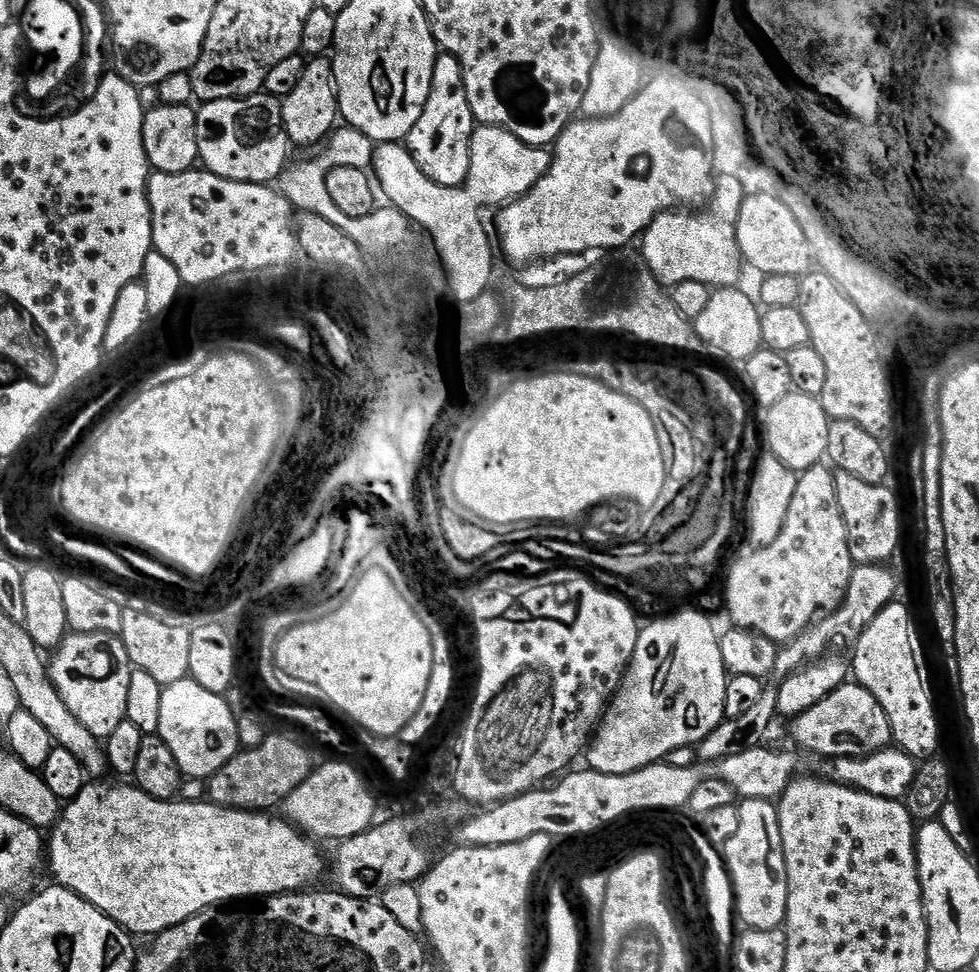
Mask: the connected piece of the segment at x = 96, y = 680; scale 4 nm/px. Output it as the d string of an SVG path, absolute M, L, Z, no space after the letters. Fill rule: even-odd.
M72 632L50 656L52 681L62 694L62 702L70 706L70 714L90 730L90 734L106 738L126 718L126 698L133 672L130 654L119 636Z

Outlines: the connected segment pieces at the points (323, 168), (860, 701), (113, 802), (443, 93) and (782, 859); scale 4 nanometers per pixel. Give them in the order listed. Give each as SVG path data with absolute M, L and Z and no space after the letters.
M341 125L333 131L329 142L320 150L323 150L320 156L296 166L291 165L281 175L278 182L279 189L297 211L314 213L328 220L330 224L334 224L336 228L344 229L346 214L342 213L342 210L331 201L331 195L327 193L326 178L329 177L330 170L336 168L367 171L372 165L375 149L375 141L366 138L357 128Z
M845 682L838 690L834 690L818 706L814 706L803 716L795 717L792 732L800 744L805 744L820 758L834 756L869 756L889 747L893 743L890 730L890 718L886 718L886 710L878 706L878 698L870 694L862 685Z
M100 778L95 782L84 785L82 794L78 794L73 800L67 801L66 807L61 811L58 823L51 829L50 843L46 848L46 860L52 864L52 872L56 875L55 883L62 888L69 888L74 894L78 894L86 902L90 902L98 910L102 910L118 926L122 926L133 937L148 936L155 938L161 932L170 930L190 918L194 918L200 912L208 908L227 905L227 900L244 900L247 896L263 898L265 896L283 896L285 892L299 892L313 887L312 884L323 872L326 872L326 860L320 857L317 841L306 836L295 824L289 823L284 818L275 820L272 814L264 812L242 812L238 808L223 808L221 804L211 802L193 802L183 798L175 800L159 800L150 798L142 789L137 788L132 782L116 782L111 784L108 778Z
M447 54L437 55L434 82L430 82L430 98L426 98L426 110L422 110L422 118L418 118L418 122L414 122L414 130L410 130L406 141L408 151L414 162L418 162L420 169L434 182L459 188L468 183L468 171L474 159L476 127L470 102L466 98L466 86L458 58Z
M740 800L738 831L723 846L726 864L732 864L736 892L740 892L740 912L748 920L748 929L774 930L783 925L788 909L786 854L782 850L782 826L778 826L780 809L771 800Z

